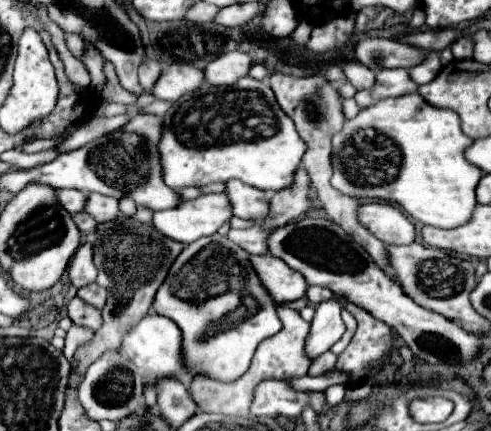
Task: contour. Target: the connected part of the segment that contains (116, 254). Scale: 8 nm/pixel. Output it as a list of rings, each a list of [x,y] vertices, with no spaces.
[[[121,216],[117,220],[97,224],[93,236],[93,260],[99,270],[97,284],[105,286],[109,294],[107,294],[107,304],[103,308],[103,326],[93,336],[93,340],[81,346],[75,354],[73,366],[79,368],[81,378],[87,366],[95,362],[105,350],[111,348],[119,350],[121,338],[127,332],[127,328],[133,326],[139,318],[143,318],[149,312],[157,288],[165,280],[171,264],[175,262],[175,258],[181,254],[183,248],[185,248],[183,244],[175,240],[167,240],[167,236],[155,232],[153,224],[141,224],[135,218]]]

